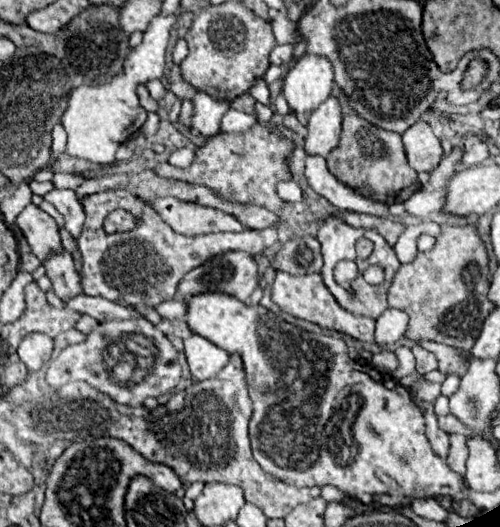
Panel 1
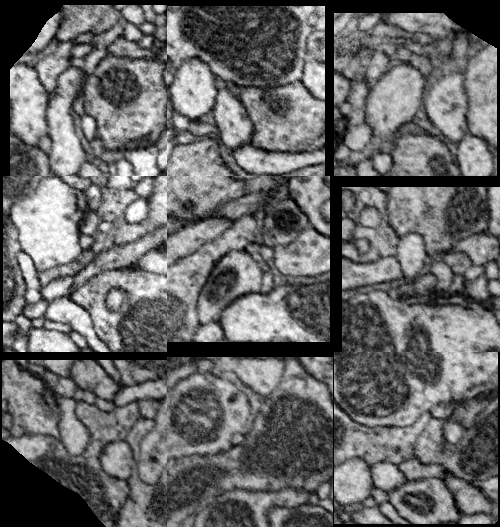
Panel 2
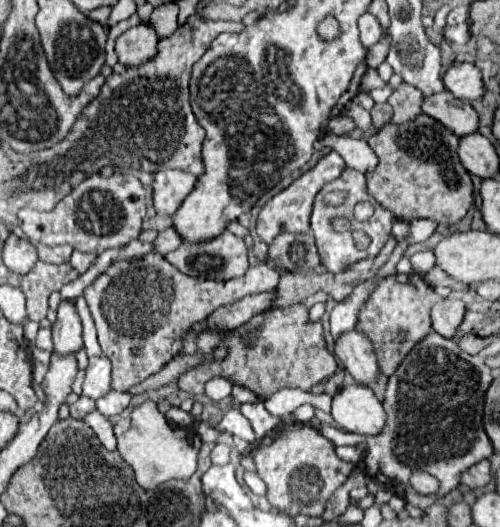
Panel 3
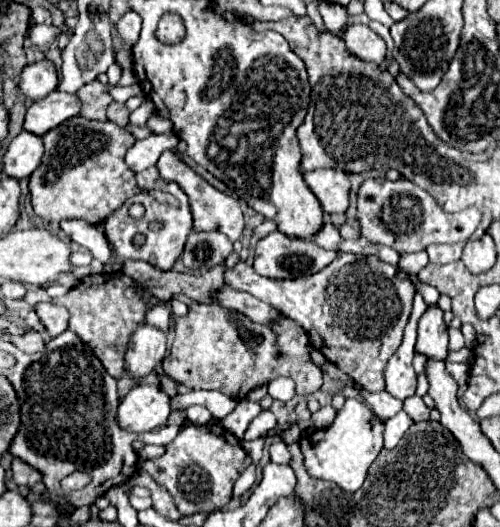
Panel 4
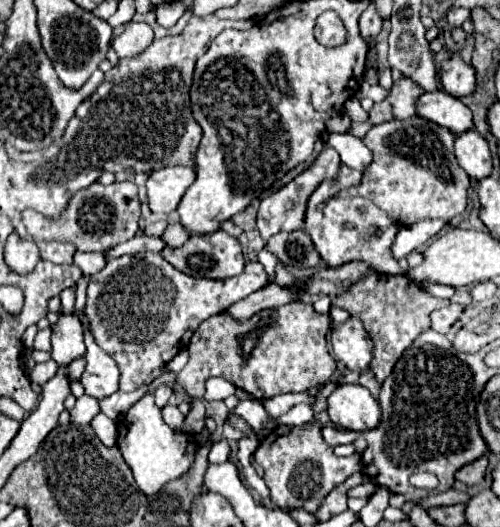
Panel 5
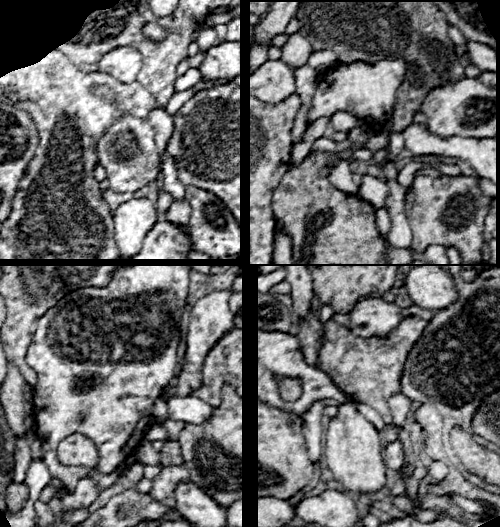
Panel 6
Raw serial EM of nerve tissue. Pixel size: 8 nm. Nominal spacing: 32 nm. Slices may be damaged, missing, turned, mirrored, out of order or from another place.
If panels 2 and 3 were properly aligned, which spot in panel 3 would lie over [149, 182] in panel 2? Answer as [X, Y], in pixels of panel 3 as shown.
[250, 395]

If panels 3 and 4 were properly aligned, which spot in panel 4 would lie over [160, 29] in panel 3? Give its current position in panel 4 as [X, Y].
[339, 29]

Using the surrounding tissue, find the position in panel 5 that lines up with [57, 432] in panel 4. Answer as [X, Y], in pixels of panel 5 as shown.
[442, 432]

